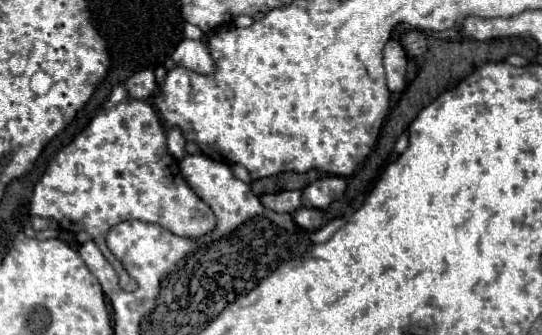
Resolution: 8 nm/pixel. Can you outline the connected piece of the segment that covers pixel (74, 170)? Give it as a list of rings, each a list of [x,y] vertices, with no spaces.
[[[122,85],[114,87],[90,125],[50,161],[46,173],[34,187],[30,215],[54,219],[72,233],[90,233],[102,255],[118,273],[124,291],[134,291],[138,285],[106,247],[110,227],[138,219],[156,223],[174,235],[198,239],[216,225],[212,209],[186,185],[176,167],[176,159],[168,153],[166,133],[154,107],[128,97]]]

